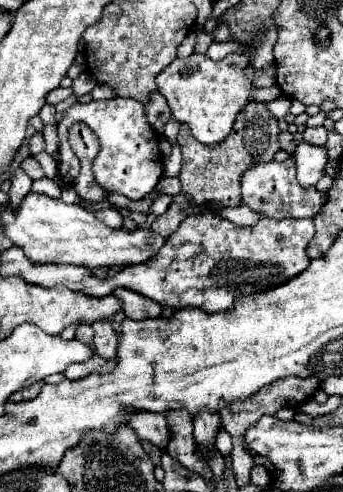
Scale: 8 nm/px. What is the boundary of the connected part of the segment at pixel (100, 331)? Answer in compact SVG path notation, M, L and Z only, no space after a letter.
M99 320L93 324L93 330L95 330L95 340L93 340L93 346L95 346L95 354L105 358L105 360L111 360L115 356L115 344L117 344L117 332L113 330L111 322L105 322L105 320Z

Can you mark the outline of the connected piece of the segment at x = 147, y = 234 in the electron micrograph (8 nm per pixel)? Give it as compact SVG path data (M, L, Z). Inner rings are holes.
M29 192L17 212L13 212L9 206L1 212L1 228L13 240L13 244L25 250L29 260L35 264L75 264L89 270L143 264L151 260L165 244L165 238L151 232L149 228L113 230L83 206L69 206L61 200L35 192Z

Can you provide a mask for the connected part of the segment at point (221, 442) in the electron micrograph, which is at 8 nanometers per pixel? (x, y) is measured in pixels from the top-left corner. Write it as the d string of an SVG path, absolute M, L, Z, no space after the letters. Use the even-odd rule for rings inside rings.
M221 430L219 434L217 434L217 450L223 454L223 456L229 456L231 454L231 436L227 436L227 432L225 430Z

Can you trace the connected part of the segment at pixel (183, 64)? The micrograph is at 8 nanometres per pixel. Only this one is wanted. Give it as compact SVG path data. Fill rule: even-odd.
M191 54L189 58L173 60L159 76L157 86L159 92L167 98L173 118L191 128L191 134L207 144L215 146L223 142L237 118L237 114L253 100L253 102L273 102L281 96L279 86L271 88L253 88L255 68L251 66L245 54L231 54L223 60L211 60L203 54Z

